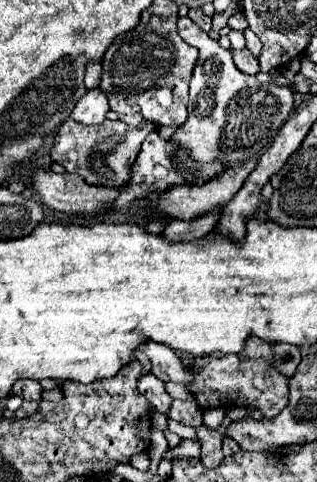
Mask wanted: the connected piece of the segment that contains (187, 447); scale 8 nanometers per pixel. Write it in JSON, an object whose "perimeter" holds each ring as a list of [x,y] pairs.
{"perimeter":[[[181,440],[175,448],[167,448],[167,452],[163,454],[163,460],[169,460],[169,454],[171,454],[171,458],[179,458],[179,456],[183,456],[183,458],[197,458],[199,456],[199,446],[195,444],[195,440]]]}

